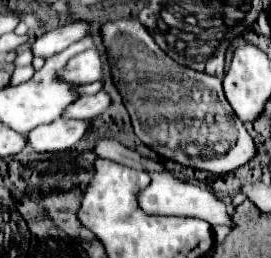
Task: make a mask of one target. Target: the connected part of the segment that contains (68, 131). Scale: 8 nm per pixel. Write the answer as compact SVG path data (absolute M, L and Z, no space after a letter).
M57 118L51 124L37 126L27 138L27 148L35 152L63 152L75 146L75 142L89 130L89 120L65 120Z

